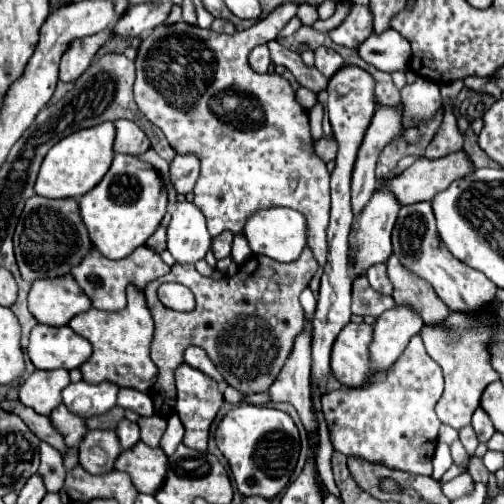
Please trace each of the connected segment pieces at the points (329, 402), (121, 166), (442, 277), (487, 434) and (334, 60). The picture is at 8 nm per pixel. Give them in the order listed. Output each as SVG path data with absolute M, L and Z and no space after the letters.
M414 335L386 379L378 379L368 387L340 387L322 395L322 415L330 429L334 449L408 473L430 475L440 427L434 405L442 389L442 369L438 369L438 363L426 353L420 335Z
M114 155L112 167L100 185L80 199L80 215L86 221L94 247L106 257L120 259L144 245L158 229L166 215L166 205L168 189L164 187L160 173L154 171L150 163L144 163L134 155Z
M422 201L416 205L404 205L398 213L394 231L392 231L392 247L396 257L402 261L406 269L424 277L436 291L436 295L452 309L452 311L478 311L492 303L496 295L496 287L486 279L484 273L460 263L442 243L436 231L436 221L430 203Z
M482 407L476 409L476 413L472 417L472 427L474 427L480 441L488 441L492 437L492 433L494 433L494 425L492 425L488 413Z
M318 47L318 49L314 49L314 57L316 57L316 67L318 67L318 71L320 71L324 77L328 77L328 79L344 65L342 55L336 53L334 49L328 49L328 47Z

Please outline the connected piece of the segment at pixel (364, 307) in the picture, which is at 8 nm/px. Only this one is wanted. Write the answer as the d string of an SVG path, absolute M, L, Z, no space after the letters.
M366 275L356 277L352 285L352 314L360 316L378 317L386 309L394 307L392 296L376 293L370 285Z

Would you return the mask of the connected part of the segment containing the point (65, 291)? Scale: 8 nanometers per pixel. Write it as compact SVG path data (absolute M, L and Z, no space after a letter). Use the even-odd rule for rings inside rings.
M70 273L56 279L34 281L28 295L30 313L38 323L50 327L68 325L74 315L88 311L90 307L90 299L82 293Z

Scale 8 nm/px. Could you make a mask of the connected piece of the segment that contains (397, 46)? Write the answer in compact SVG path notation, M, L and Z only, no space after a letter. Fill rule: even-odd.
M386 29L380 35L372 33L358 47L358 53L366 63L386 73L406 71L410 67L410 43L394 29Z

